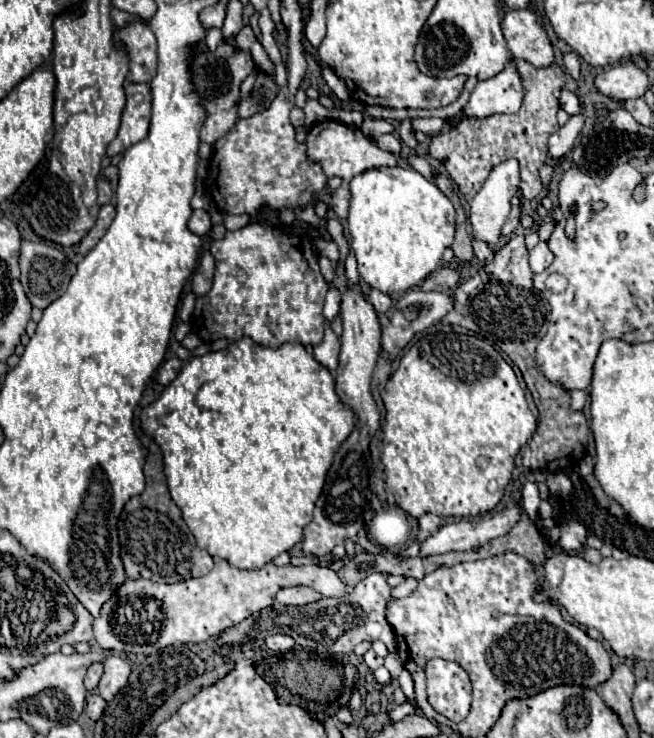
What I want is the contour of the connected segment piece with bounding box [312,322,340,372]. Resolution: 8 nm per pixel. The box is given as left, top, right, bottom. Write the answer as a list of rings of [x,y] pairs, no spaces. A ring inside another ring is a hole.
[[[326,322],[326,336],[324,336],[324,342],[314,346],[312,354],[314,358],[324,366],[328,368],[330,372],[336,372],[338,368],[338,352],[340,352],[340,340],[336,338],[336,334],[332,332],[330,324]]]

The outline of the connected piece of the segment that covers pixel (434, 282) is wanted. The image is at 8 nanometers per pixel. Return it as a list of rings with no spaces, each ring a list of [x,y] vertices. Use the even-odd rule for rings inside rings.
[[[438,268],[434,270],[422,284],[420,288],[422,290],[438,290],[438,292],[448,292],[452,290],[460,280],[460,272],[452,270],[452,268]]]

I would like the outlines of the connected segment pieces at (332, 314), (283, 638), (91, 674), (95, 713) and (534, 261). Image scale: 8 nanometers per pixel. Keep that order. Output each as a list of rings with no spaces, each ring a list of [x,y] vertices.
[[[330,286],[330,290],[328,290],[328,294],[326,294],[326,302],[324,302],[324,318],[328,320],[328,322],[332,322],[336,316],[338,316],[338,312],[340,312],[340,290],[334,290],[332,286]]]
[[[276,634],[276,636],[268,636],[266,638],[266,646],[274,652],[286,652],[286,650],[292,650],[294,648],[294,640],[286,634]]]
[[[92,664],[90,668],[88,668],[88,674],[86,674],[86,678],[84,678],[84,686],[86,686],[86,690],[94,690],[96,686],[98,686],[98,682],[100,682],[100,678],[102,678],[102,664]]]
[[[88,694],[84,714],[86,714],[90,720],[98,720],[98,718],[102,716],[104,708],[106,708],[106,702],[104,702],[102,696],[98,696],[98,694]]]
[[[538,242],[538,246],[530,252],[530,268],[534,274],[544,272],[552,264],[552,252],[548,250],[546,242]]]

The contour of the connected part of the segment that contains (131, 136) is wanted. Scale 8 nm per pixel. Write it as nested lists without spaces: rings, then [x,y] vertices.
[[[124,82],[126,90],[126,108],[122,112],[122,124],[118,136],[108,144],[108,156],[124,152],[132,144],[140,142],[148,134],[150,126],[150,86]]]

